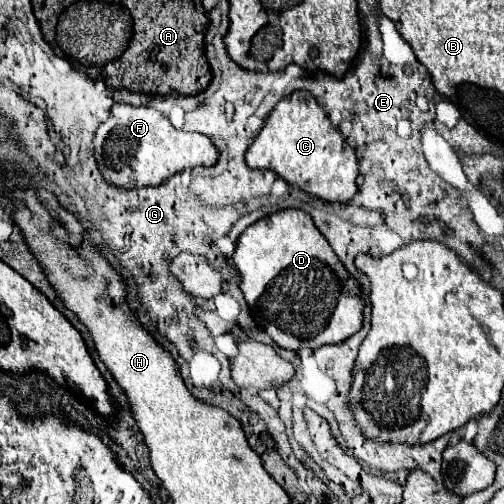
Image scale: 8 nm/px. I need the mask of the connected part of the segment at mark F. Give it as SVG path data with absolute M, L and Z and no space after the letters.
M115 104L109 118L97 128L93 146L93 156L105 182L117 188L159 186L167 178L187 168L209 168L217 162L217 150L207 136L175 130L165 116L147 106Z

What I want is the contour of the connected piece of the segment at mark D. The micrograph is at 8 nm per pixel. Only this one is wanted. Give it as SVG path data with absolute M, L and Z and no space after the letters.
M279 210L251 224L237 240L233 264L251 316L285 350L341 344L361 330L363 298L329 242L301 210Z

